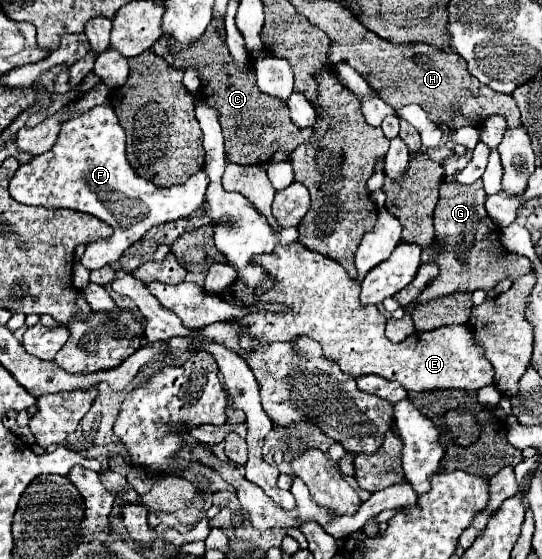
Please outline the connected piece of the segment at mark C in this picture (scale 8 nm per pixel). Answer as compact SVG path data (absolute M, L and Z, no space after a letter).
M214 18L210 22L210 26L206 28L206 32L198 38L198 42L190 44L190 48L186 48L186 52L178 52L178 54L168 54L164 56L170 66L174 68L198 68L200 72L200 78L202 78L202 96L196 98L198 100L204 100L206 104L210 104L212 108L216 108L220 112L220 124L222 124L222 132L224 132L224 138L226 138L226 154L230 156L232 162L236 164L264 164L266 160L272 158L272 154L282 148L286 152L292 152L294 148L298 148L300 144L308 142L310 136L312 136L312 128L298 128L292 120L290 120L290 114L288 114L288 104L286 100L276 100L274 96L266 96L258 86L256 86L256 80L254 80L254 58L248 56L248 62L246 66L236 66L234 64L234 58L230 56L230 50L226 46L226 34L224 34L224 18Z

